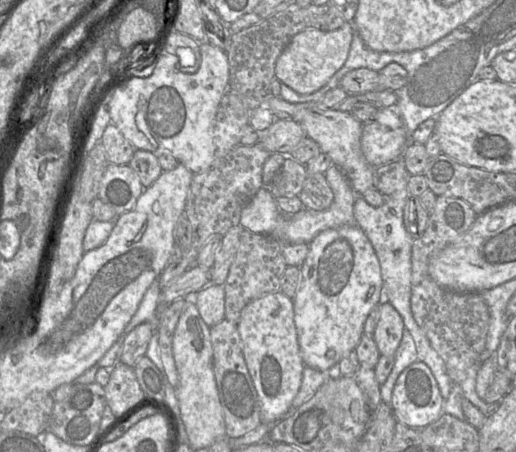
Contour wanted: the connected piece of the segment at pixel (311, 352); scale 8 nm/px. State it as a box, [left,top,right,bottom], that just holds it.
[292,224,384,372]

